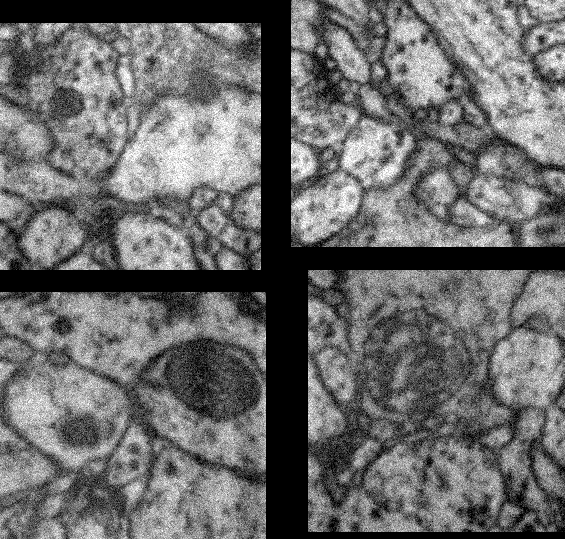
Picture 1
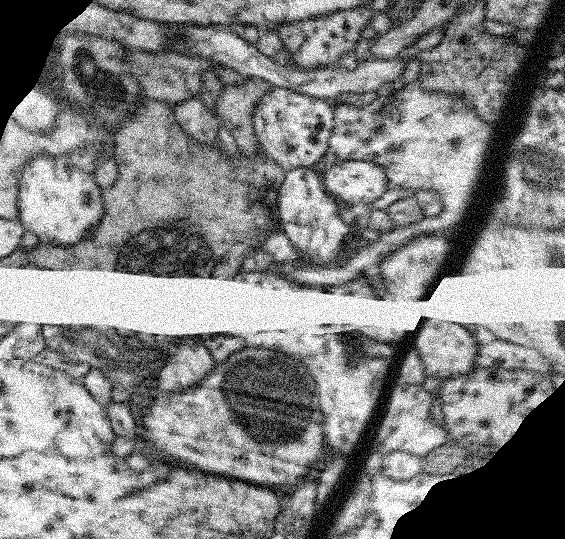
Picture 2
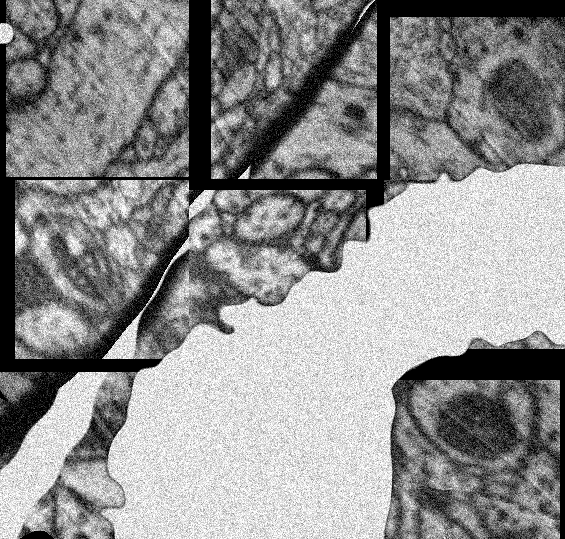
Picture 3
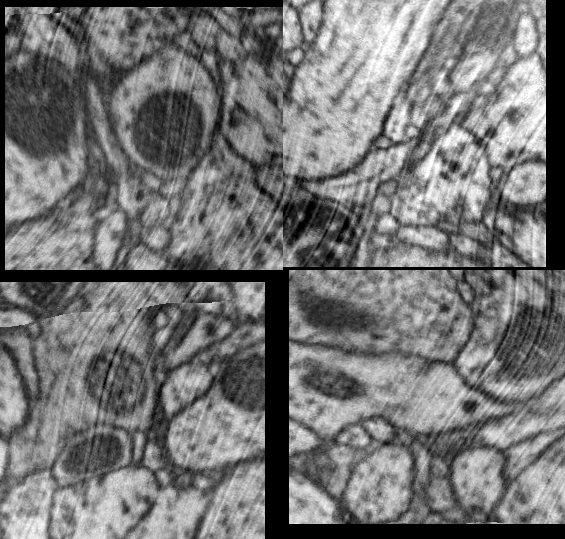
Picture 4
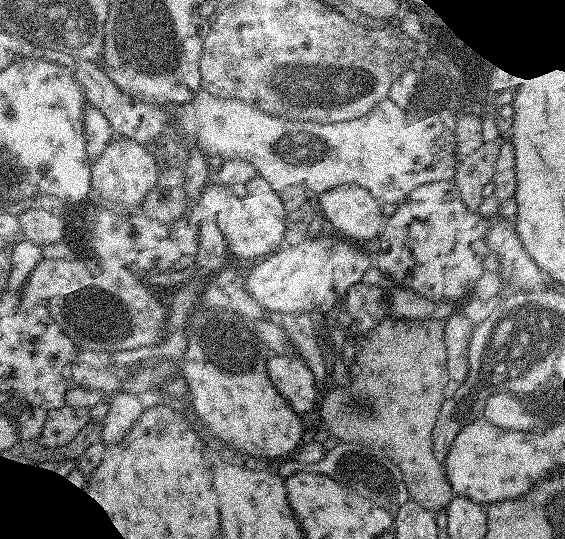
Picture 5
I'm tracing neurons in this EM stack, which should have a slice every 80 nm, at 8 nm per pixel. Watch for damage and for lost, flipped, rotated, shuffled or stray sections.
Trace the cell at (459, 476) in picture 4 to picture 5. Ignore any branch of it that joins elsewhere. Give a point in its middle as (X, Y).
(123, 175)

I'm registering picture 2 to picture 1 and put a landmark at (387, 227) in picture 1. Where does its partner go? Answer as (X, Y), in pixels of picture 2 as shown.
(250, 183)

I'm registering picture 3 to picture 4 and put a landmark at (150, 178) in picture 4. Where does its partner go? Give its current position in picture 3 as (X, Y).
(453, 460)

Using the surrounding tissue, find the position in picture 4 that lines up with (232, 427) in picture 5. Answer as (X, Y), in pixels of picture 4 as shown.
(10, 207)

